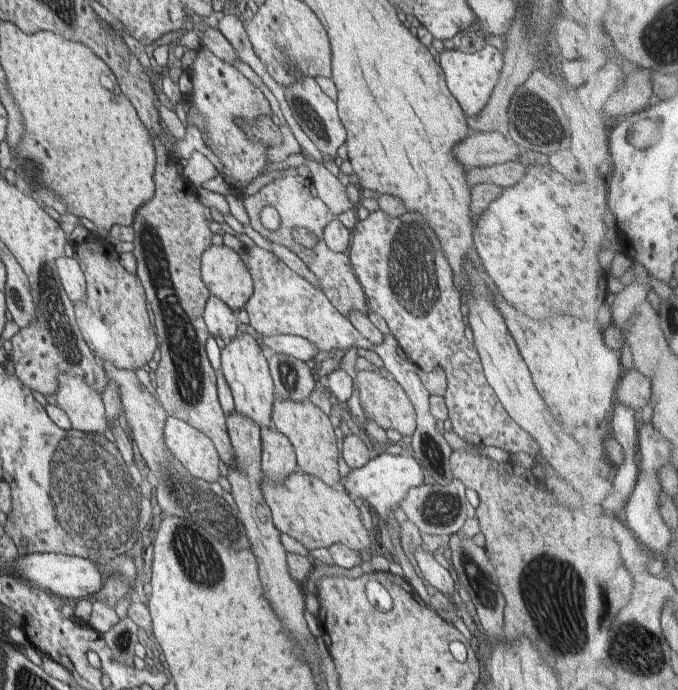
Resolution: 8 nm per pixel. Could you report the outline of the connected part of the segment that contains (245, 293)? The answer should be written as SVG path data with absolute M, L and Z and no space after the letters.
M211 245L201 257L201 278L212 296L220 298L232 311L245 307L254 291L253 280L242 258L228 246Z

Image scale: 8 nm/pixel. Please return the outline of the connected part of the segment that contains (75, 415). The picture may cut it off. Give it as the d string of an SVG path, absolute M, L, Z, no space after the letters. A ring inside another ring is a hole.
M64 372L60 374L60 388L56 390L56 400L58 407L68 416L71 421L72 430L81 431L85 434L106 435L109 427L106 422L106 414L101 394L94 388L90 388L82 378L78 376L66 376Z

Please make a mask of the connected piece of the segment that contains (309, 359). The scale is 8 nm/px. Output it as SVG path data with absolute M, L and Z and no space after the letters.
M297 335L262 336L262 346L267 354L285 354L306 363L312 363L318 348Z

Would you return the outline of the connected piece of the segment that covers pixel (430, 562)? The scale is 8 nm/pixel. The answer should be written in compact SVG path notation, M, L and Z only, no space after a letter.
M417 550L414 558L426 584L431 584L436 590L448 597L452 595L454 590L458 589L455 575L440 565L429 550Z

